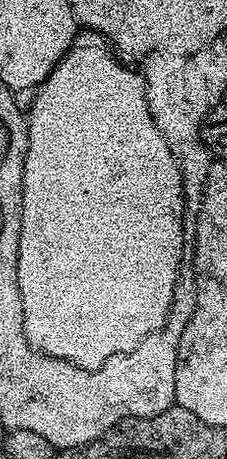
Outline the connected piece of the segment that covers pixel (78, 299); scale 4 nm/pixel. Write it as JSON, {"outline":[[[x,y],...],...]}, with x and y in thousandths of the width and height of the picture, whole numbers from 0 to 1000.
{"outline":[[[322,100],[238,146],[238,155],[163,192],[167,209],[150,227],[123,233],[123,333],[106,351],[106,447],[88,481],[88,569],[79,571],[79,636],[97,649],[97,721],[154,765],[225,782],[278,782],[304,791],[344,791],[344,771],[361,765],[361,712],[322,704],[326,669],[291,660],[308,634],[273,625],[291,608],[326,623],[326,660],[344,669],[432,669],[432,791],[476,786],[515,773],[555,773],[634,734],[687,725],[722,708],[740,691],[740,673],[758,664],[758,638],[793,597],[784,580],[802,573],[802,388],[775,342],[758,342],[758,325],[740,325],[740,307],[687,281],[670,264],[670,246],[652,237],[643,179],[586,144],[524,133],[480,109],[449,102]]]}

